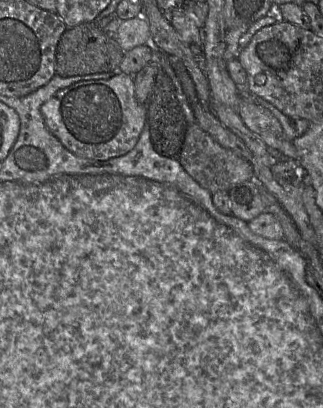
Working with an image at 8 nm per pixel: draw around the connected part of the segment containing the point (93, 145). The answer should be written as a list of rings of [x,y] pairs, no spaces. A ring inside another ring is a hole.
[[[118,72],[110,79],[79,81],[57,91],[42,105],[41,113],[50,132],[69,151],[83,158],[108,160],[125,155],[134,148],[145,125],[146,105],[136,99],[134,77]]]

